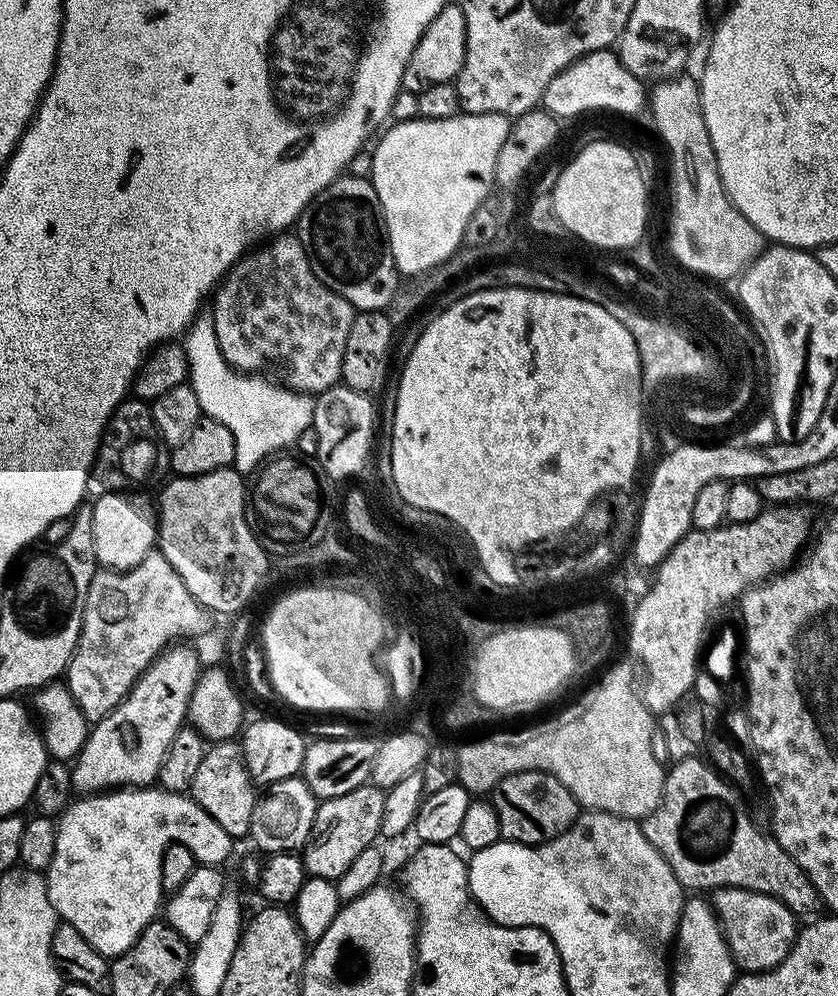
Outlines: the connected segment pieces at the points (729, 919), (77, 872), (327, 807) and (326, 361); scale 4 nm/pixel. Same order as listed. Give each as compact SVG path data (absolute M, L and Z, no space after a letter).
M717 888L711 893L710 903L741 973L769 972L784 961L786 954L790 954L798 935L798 923L797 917L782 901L745 888Z
M125 786L119 790L81 795L58 817L54 858L46 869L50 904L59 919L74 926L98 954L109 958L120 956L134 946L138 936L161 911L161 901L148 900L148 884L159 885L164 851L172 844L186 846L201 865L220 866L232 852L234 837L226 834L191 795L182 792L165 792L159 786Z
M371 782L350 790L350 794L320 800L316 805L312 836L302 849L304 868L309 876L333 882L340 880L358 858L358 854L377 843L376 836L381 835L382 814L385 810L385 789Z
M277 235L263 245L262 251L272 256L272 264L276 267L273 272L264 276L263 270L256 268L260 264L259 251L256 250L249 252L236 264L230 278L223 281L222 287L211 301L213 304L210 319L214 326L214 334L218 338L218 348L236 371L263 374L283 387L291 388L293 392L319 394L341 383L346 340L358 312L346 297L339 296L337 292L330 290L330 286L320 281L311 262L304 264L304 272L295 272L292 268L280 269L283 264L298 263L300 255L305 255L305 241L292 235Z

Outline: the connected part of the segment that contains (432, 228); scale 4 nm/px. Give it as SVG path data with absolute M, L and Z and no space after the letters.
M457 114L445 120L425 120L423 118L401 120L393 123L391 126L393 128L388 133L385 131L375 141L375 144L377 144L376 149L372 152L372 172L370 171L370 179L374 190L378 194L382 224L386 229L386 247L390 255L394 258L397 273L403 274L405 272L405 277L411 278L420 275L421 272L429 272L431 268L437 268L442 261L452 257L461 245L464 244L464 231L466 230L466 222L470 222L470 214L474 214L474 210L478 210L478 206L483 200L489 199L491 192L488 191L494 188L498 150L502 150L502 142L506 142L510 120L509 117L502 114L478 114L477 116Z

